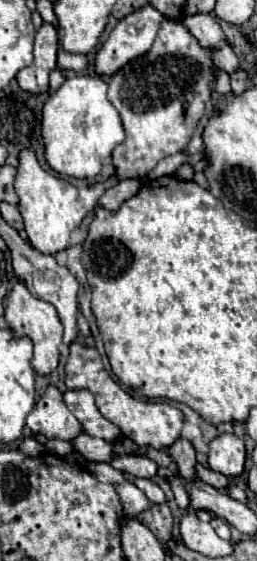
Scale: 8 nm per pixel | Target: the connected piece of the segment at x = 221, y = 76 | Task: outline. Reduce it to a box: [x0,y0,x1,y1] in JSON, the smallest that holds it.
[216,71,230,95]

